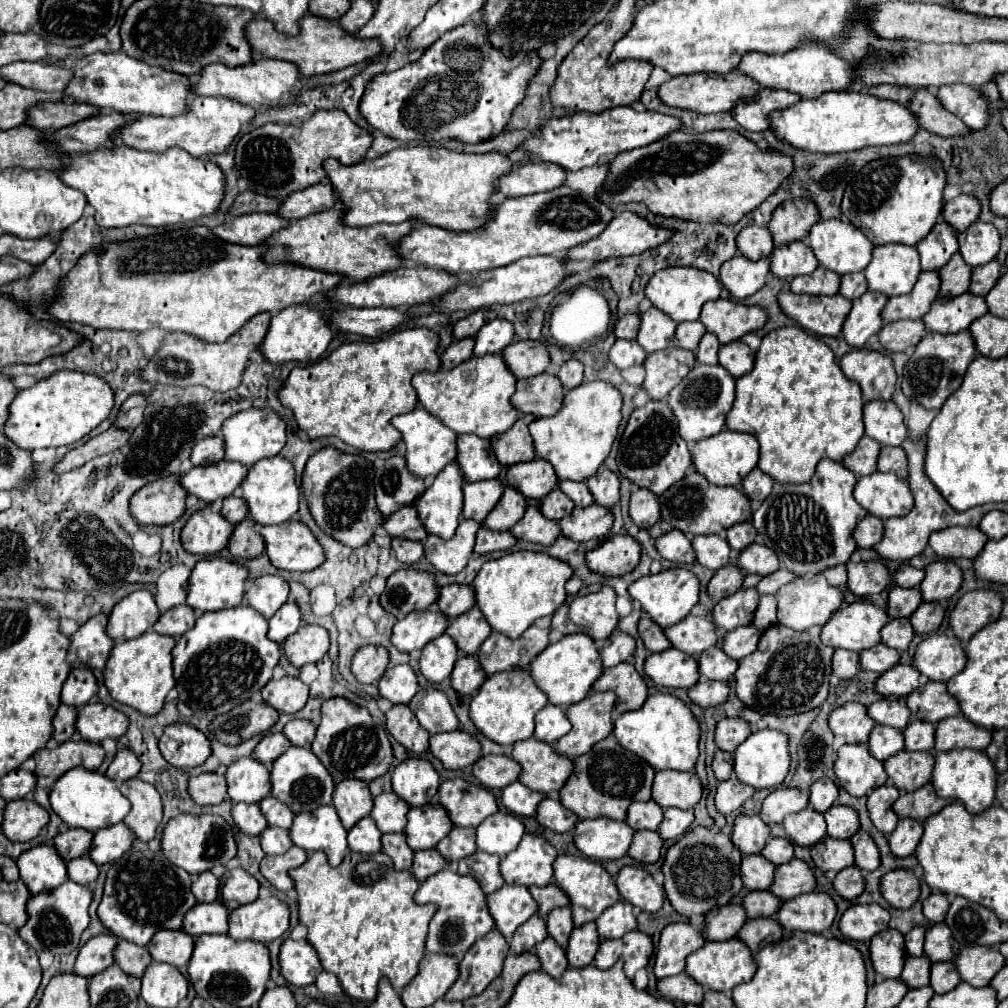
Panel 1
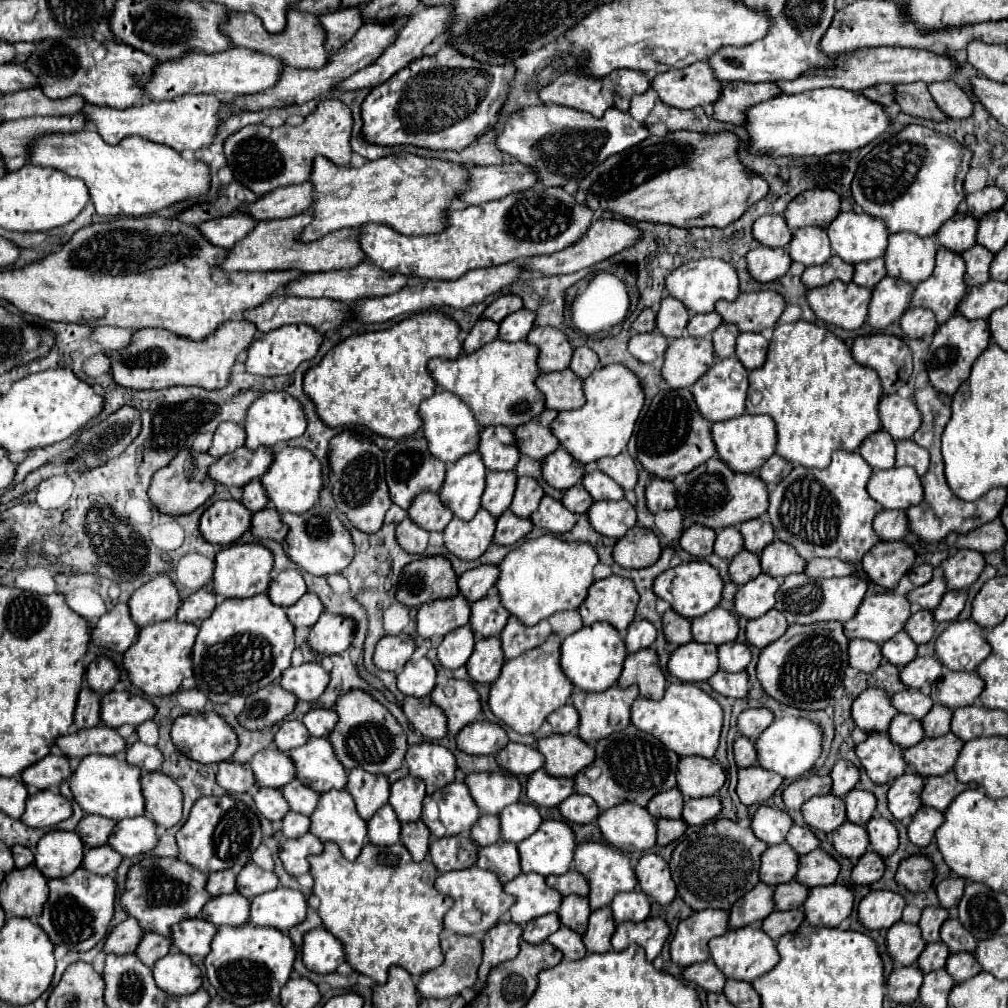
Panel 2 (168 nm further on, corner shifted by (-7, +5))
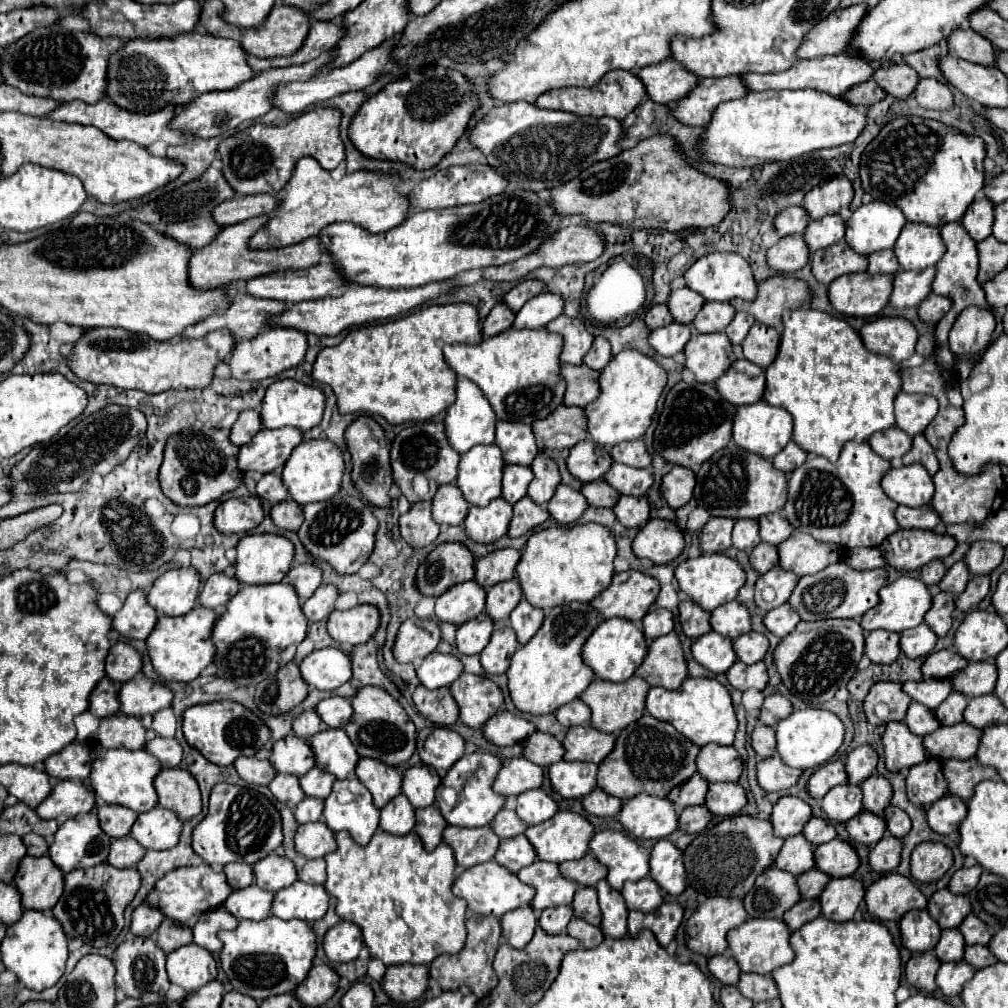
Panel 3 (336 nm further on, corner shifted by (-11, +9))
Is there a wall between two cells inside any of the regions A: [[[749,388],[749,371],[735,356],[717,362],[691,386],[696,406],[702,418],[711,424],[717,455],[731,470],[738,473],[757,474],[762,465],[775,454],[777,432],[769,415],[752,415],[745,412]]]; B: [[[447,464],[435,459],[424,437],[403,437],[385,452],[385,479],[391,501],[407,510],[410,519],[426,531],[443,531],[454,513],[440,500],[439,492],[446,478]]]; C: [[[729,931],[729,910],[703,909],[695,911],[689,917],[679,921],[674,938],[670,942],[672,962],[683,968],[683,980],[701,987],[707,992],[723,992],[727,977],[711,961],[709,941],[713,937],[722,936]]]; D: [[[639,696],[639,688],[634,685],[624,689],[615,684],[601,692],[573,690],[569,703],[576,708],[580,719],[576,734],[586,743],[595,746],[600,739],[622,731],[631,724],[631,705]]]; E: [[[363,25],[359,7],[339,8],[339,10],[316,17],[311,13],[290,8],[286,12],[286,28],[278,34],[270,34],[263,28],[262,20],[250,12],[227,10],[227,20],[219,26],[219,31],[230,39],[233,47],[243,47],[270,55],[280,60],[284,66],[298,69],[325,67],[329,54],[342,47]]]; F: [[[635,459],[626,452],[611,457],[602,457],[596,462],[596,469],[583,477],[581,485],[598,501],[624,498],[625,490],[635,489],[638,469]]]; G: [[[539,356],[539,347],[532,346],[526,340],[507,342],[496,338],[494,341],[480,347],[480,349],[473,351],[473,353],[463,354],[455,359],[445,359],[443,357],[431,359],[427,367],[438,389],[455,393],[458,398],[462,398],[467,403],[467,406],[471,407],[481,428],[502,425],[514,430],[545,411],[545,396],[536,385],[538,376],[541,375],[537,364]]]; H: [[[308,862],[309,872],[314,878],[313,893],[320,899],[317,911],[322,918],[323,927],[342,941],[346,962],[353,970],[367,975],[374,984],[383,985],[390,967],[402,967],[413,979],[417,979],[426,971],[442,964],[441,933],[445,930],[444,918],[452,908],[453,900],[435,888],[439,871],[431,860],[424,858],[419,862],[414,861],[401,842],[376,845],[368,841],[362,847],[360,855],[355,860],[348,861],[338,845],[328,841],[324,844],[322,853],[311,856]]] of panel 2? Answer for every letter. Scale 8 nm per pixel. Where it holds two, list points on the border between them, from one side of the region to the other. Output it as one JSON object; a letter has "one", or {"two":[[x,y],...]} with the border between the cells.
{"A":{"two":[[745,412],[728,418],[711,424]]},"B":{"two":[[438,492],[428,490],[418,494],[407,510]]},"C":{"two":[[710,960],[694,962],[683,968]]},"D":"one","E":{"two":[[318,17],[321,28],[325,33],[322,43],[328,54]]},"F":{"two":[[596,468],[605,472],[624,490]]},"G":"one","H":"one"}

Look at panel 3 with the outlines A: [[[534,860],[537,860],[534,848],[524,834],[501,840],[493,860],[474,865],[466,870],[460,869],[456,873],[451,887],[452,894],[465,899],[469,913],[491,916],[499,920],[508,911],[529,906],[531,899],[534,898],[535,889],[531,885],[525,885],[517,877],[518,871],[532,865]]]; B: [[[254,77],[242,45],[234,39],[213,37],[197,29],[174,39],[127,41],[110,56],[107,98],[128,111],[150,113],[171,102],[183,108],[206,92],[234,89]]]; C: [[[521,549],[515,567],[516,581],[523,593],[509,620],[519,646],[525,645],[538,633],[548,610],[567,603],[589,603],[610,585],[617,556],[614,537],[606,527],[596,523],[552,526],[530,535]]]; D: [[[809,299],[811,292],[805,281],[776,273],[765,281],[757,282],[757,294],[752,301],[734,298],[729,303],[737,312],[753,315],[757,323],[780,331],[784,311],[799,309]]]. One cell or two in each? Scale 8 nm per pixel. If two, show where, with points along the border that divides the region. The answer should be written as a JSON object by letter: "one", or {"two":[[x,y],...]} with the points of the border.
{"A":{"two":[[493,860],[505,867],[516,874]]},"B":"one","C":{"two":[[523,599],[535,606],[546,612]]},"D":"one"}

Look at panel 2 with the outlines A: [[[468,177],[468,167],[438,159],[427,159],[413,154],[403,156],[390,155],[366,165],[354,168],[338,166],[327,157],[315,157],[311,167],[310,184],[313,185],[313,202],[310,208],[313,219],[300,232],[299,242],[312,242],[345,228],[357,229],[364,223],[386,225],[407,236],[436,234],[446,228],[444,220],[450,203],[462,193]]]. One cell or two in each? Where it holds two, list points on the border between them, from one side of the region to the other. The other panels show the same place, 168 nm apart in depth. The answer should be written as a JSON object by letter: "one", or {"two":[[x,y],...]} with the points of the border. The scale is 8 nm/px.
{"A":"one"}

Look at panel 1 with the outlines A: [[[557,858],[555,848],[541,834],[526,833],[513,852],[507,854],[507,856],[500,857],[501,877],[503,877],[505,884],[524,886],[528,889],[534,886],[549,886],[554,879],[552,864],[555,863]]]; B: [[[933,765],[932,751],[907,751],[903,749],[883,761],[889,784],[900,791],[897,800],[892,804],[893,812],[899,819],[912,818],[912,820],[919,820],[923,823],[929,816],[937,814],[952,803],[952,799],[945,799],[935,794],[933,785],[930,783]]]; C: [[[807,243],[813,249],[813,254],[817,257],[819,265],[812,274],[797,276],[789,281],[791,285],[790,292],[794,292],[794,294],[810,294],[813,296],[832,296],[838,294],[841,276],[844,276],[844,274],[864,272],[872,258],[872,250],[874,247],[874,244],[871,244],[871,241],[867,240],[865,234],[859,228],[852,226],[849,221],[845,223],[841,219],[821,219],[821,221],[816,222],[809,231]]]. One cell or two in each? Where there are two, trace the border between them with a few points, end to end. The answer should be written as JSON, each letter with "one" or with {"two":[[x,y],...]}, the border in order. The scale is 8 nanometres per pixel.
{"A":"one","B":{"two":[[929,783],[925,783],[913,791],[903,791],[900,793]]},"C":{"two":[[819,265],[835,271],[840,276]]}}

